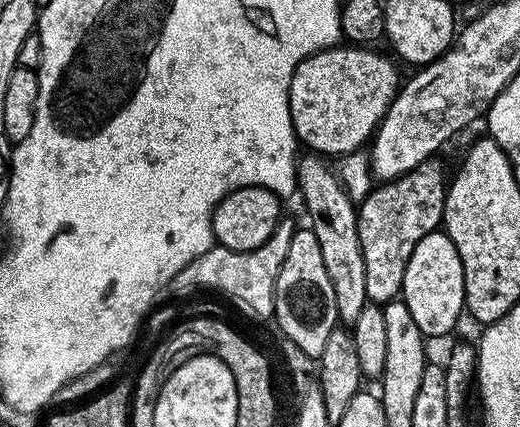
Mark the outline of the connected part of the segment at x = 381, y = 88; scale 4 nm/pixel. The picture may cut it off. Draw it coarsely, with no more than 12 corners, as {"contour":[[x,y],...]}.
{"contour":[[338,43],[291,75],[293,134],[329,159],[377,132],[403,77]]}

